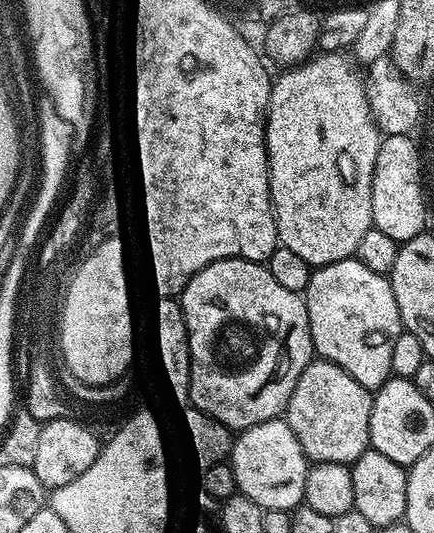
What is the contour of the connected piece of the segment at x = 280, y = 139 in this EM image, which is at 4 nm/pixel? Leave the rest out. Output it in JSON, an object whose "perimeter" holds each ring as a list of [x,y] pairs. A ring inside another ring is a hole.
{"perimeter":[[[319,55],[292,66],[283,76],[274,80],[271,88],[271,104],[267,106],[265,130],[267,133],[267,180],[271,190],[271,212],[275,214],[275,228],[279,234],[279,243],[293,249],[301,261],[305,261],[312,269],[349,259],[355,255],[357,245],[361,245],[361,237],[372,227],[373,217],[373,173],[377,165],[377,149],[381,142],[381,132],[371,115],[371,105],[367,100],[367,84],[362,74],[355,72],[355,67],[343,55]]]}

